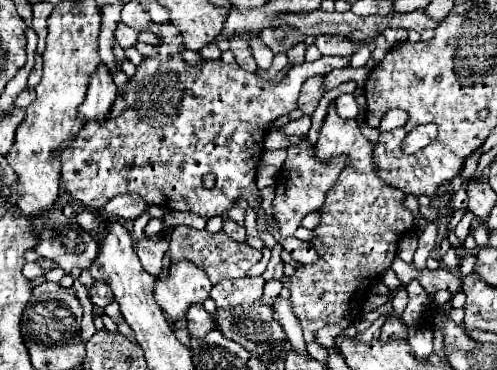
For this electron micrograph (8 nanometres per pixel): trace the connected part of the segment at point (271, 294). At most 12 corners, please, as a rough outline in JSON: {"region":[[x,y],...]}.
{"region":[[266,281],[264,297],[258,303],[272,303],[280,295],[282,281]]}

